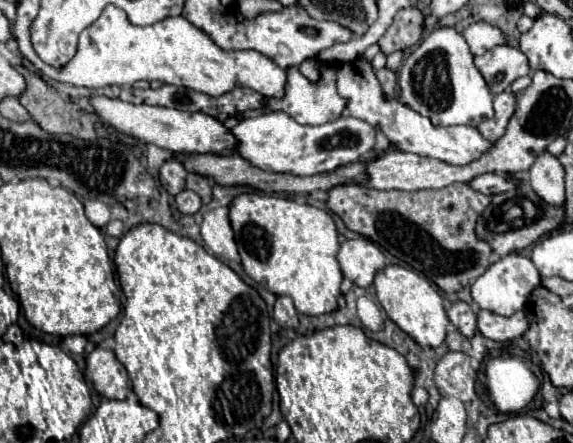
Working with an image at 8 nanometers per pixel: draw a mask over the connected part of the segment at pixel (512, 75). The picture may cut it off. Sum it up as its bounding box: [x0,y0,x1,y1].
[474,45,530,95]

